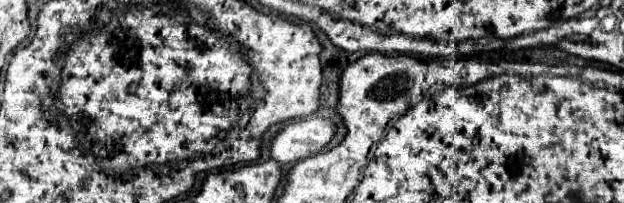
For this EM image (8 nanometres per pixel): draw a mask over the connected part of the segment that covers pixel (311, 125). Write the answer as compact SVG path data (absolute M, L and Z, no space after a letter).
M328 119L294 121L282 127L270 141L270 159L292 163L316 155L334 135L334 125Z

